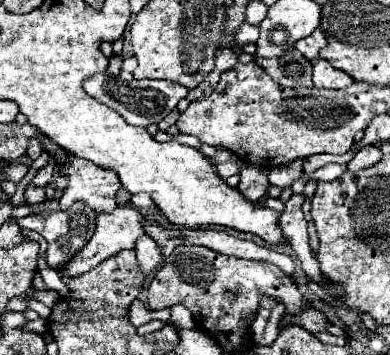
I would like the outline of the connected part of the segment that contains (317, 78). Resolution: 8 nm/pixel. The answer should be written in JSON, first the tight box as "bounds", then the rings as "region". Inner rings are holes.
{"bounds":[312,59,354,89],"region":[[[318,59],[314,63],[312,81],[314,81],[314,87],[326,87],[326,89],[342,89],[354,83],[354,79],[350,79],[348,73],[334,69],[326,59]]]}

